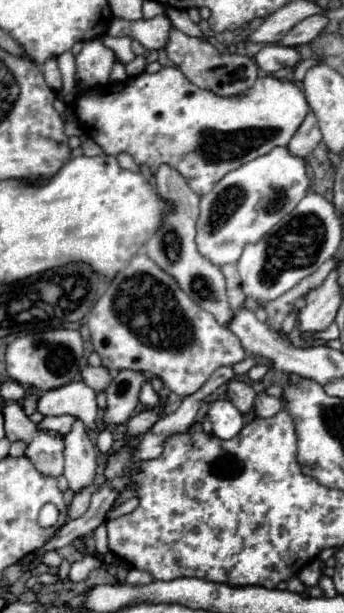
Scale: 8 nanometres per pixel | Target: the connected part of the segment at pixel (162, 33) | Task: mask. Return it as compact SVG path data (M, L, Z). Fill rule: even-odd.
M155 16L151 20L113 20L107 34L109 36L129 36L131 40L137 40L147 50L161 50L167 42L167 30L171 30L171 20L163 16Z

